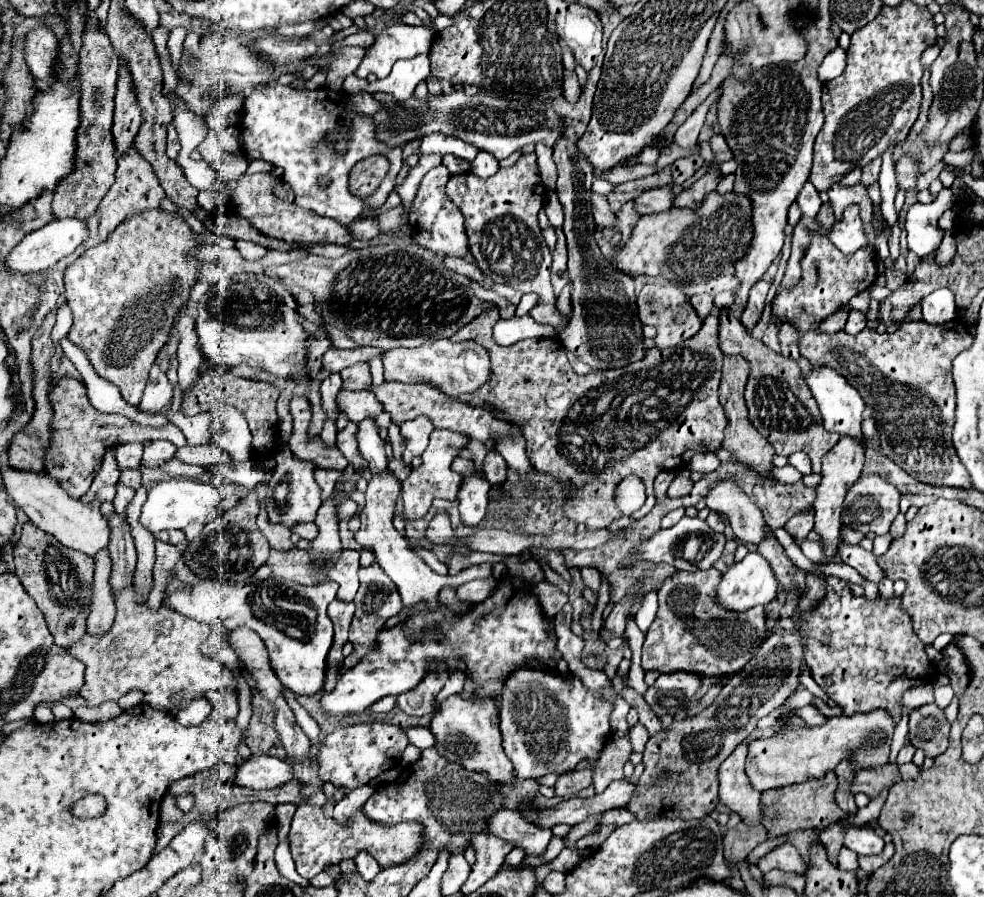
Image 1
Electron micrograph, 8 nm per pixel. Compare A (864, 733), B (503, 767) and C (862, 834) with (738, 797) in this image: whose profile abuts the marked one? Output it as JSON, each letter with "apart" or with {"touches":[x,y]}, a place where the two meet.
{"A":{"touches":[747,775]},"B":"apart","C":"apart"}

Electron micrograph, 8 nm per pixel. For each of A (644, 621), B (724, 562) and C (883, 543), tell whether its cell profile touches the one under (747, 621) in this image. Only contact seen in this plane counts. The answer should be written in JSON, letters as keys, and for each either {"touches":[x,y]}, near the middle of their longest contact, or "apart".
{"A":{"touches":[655,614]},"B":{"touches":[718,570]},"C":"apart"}

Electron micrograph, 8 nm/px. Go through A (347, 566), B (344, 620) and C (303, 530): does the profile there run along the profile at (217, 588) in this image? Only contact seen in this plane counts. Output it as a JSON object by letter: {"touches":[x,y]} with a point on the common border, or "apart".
{"A":{"touches":[334,583]},"B":{"touches":[330,646]},"C":"apart"}

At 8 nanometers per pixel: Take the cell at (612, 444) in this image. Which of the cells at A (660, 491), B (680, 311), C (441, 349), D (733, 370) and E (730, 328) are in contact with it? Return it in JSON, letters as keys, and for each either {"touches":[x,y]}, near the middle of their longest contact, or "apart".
{"A":{"touches":[653,482]},"B":{"touches":[683,341]},"C":{"touches":[488,357]},"D":{"touches":[722,403]},"E":{"touches":[718,335]}}

